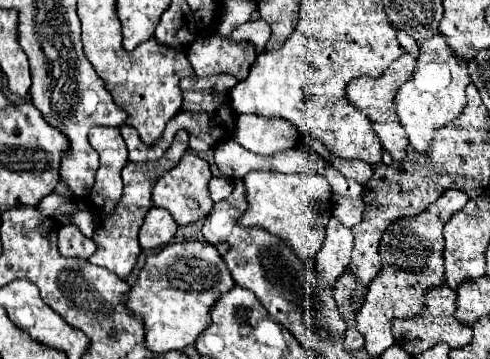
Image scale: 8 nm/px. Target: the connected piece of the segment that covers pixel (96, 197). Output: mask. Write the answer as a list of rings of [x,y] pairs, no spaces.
[[[93,126],[89,130],[89,144],[97,150],[101,158],[89,202],[93,206],[93,212],[99,218],[105,218],[109,212],[113,212],[123,192],[121,170],[127,162],[127,150],[119,128],[109,126]]]

